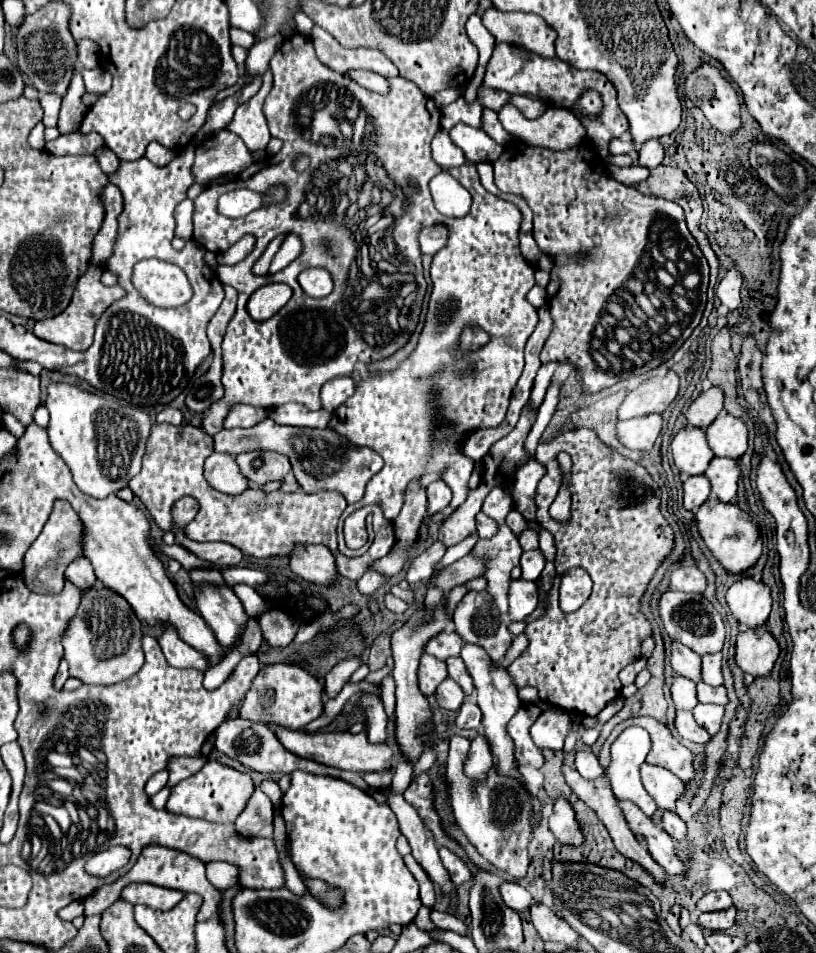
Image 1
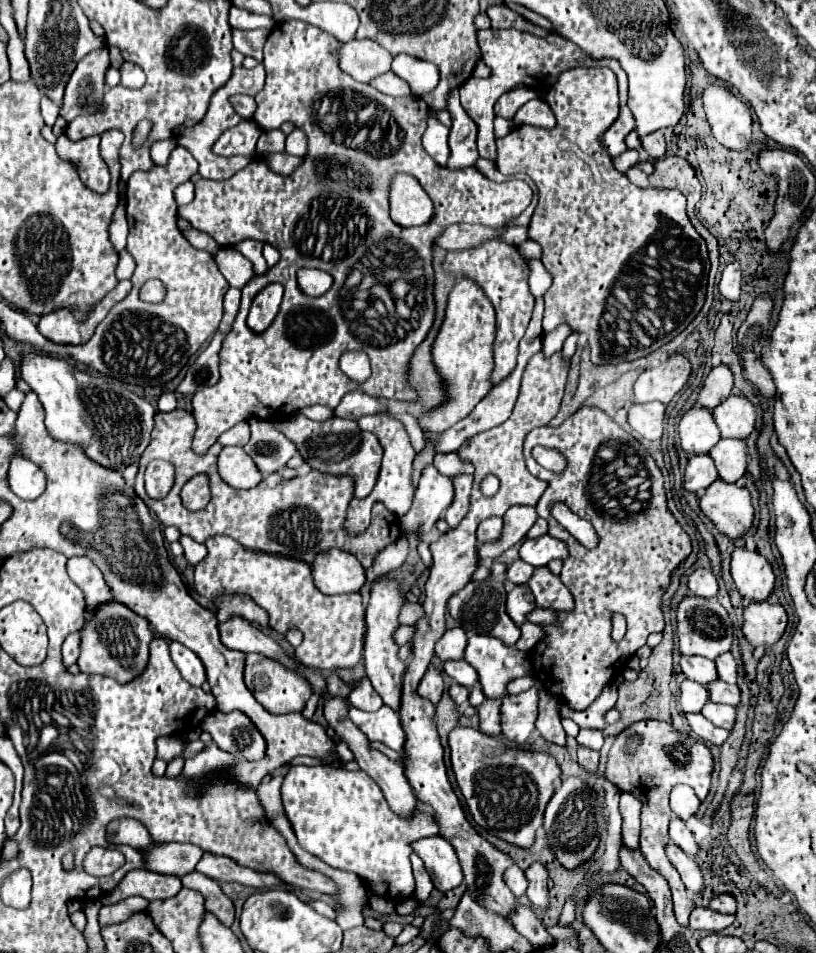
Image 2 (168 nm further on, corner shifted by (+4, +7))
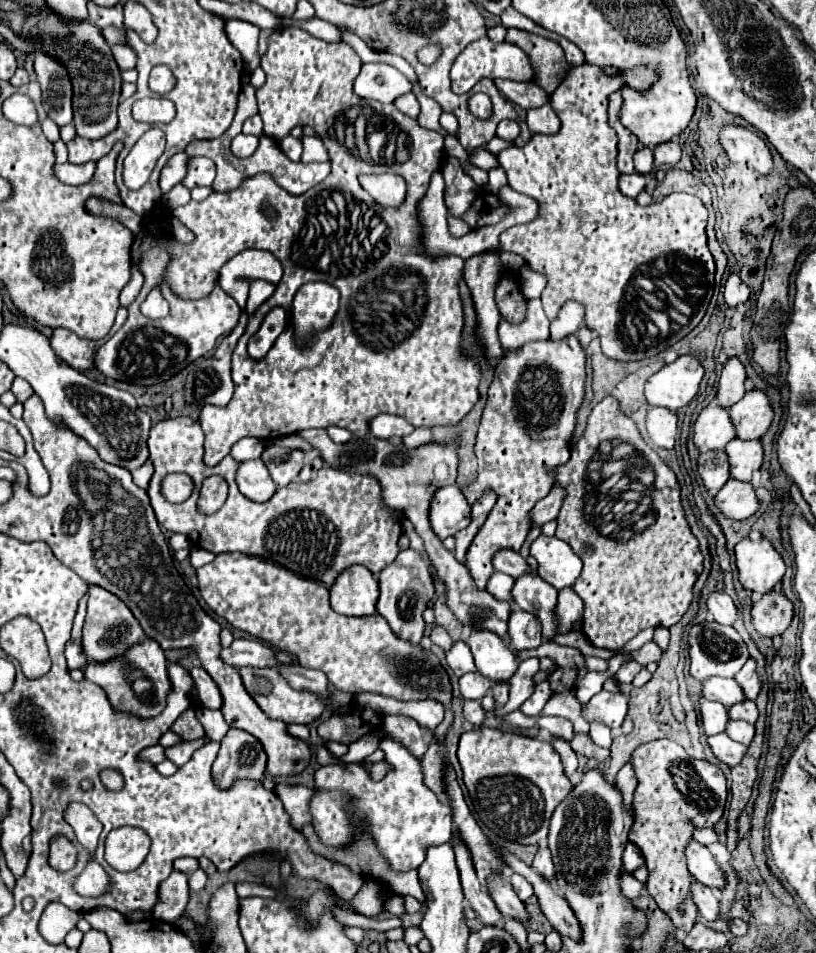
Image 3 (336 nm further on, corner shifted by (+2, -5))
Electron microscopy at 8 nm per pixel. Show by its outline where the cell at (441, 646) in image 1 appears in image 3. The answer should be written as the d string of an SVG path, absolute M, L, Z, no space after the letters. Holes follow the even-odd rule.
M462 640L452 644L452 648L446 652L446 660L448 660L448 666L452 668L452 672L456 676L462 676L466 672L476 672L472 652L470 652L470 648Z

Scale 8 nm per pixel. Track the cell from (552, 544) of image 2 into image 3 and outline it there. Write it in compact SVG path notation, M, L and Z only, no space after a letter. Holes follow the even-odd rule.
M538 536L530 546L530 556L538 562L538 576L558 590L572 586L582 572L582 560L556 536Z

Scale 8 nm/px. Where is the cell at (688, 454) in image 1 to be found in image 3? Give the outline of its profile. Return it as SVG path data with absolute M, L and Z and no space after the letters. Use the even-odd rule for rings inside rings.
M710 402L694 422L694 446L698 452L724 450L724 446L734 438L734 428L728 410Z

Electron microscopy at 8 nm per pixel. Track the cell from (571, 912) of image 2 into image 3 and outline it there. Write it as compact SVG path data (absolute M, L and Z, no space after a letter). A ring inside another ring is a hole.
M624 874L622 878L620 878L620 888L622 888L622 894L626 896L626 898L636 898L636 896L640 896L640 890L644 888L644 884L640 884L632 874Z

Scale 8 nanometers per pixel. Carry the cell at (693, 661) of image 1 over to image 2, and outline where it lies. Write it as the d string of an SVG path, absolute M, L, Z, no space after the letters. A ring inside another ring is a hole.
M682 656L680 660L682 672L686 674L688 680L694 680L698 684L710 684L714 680L718 680L716 674L716 664L708 658L700 658L700 656Z

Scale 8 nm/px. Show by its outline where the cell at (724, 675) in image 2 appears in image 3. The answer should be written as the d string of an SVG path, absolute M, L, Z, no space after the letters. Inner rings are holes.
M750 658L750 660L742 666L742 670L734 676L734 680L740 684L740 688L742 688L742 692L744 692L744 696L746 696L748 700L756 700L756 696L758 696L758 692L760 692L760 678L758 678L758 674L754 672L754 668L756 668L756 664L754 664L754 660Z

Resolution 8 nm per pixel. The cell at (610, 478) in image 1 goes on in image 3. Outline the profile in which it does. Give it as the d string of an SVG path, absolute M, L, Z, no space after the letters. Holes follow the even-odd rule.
M608 396L592 408L584 434L570 446L570 460L554 470L554 486L560 486L566 492L558 514L556 536L568 542L584 562L584 570L574 582L572 590L584 600L582 622L590 644L604 650L620 650L644 628L674 626L688 610L692 600L692 586L702 572L704 558L700 554L698 540L686 524L676 476L658 458L658 454L642 442L634 422L630 422L630 418L618 410L618 402L614 398ZM612 440L632 444L652 464L654 486L650 494L636 494L636 484L632 484L632 478L616 478L620 484L614 484L614 466L602 466L602 442Z

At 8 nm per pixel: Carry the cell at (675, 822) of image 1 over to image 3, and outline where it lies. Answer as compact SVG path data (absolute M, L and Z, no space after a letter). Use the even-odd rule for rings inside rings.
M688 842L686 844L686 864L688 872L702 884L712 886L712 888L722 888L724 886L724 876L718 864L714 862L714 856L708 852L706 846L700 842Z

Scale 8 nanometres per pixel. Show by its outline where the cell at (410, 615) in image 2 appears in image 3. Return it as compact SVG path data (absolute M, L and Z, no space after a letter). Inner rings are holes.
M434 626L434 628L432 628L432 632L430 632L430 640L432 640L432 644L442 646L444 650L448 650L448 648L454 644L454 642L450 640L448 632L446 632L444 628L440 628L440 626Z

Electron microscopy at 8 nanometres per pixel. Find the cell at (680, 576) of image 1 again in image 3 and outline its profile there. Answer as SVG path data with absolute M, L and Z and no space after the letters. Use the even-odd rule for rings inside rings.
M712 592L706 600L706 608L710 612L710 616L720 622L720 624L726 624L726 626L732 626L736 622L736 606L732 602L730 596L726 596L724 592Z

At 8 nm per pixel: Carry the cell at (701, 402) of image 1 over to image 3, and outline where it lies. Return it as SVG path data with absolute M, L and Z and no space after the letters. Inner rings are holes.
M730 358L724 364L722 376L720 376L720 382L718 382L718 394L716 394L718 406L732 408L746 394L744 382L746 382L744 366L740 364L738 358Z

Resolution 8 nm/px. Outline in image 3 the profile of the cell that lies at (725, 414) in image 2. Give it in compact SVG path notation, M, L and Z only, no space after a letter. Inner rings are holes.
M750 390L730 408L730 420L740 440L760 440L774 418L770 400L760 390Z

